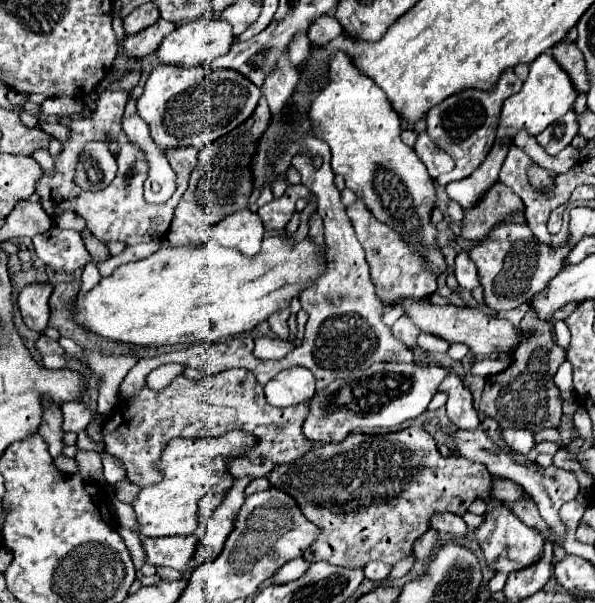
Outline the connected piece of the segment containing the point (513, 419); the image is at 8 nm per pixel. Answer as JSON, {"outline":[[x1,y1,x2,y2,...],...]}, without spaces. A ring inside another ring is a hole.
{"outline":[[571,302,566,305,566,308,558,308,550,324,546,324,546,320,538,320,538,316,534,316,534,312,528,310,520,322,520,328,526,328,526,332,534,332,534,336,526,336,526,340,522,340,506,370,486,380,480,400,480,412,494,418,502,428,528,428,532,432,540,432,544,428,560,426,562,396,558,386,554,384,554,374,558,366,564,362,564,350,556,344,552,336,552,328,556,320,562,320,576,308,573,305,577,304]]}

